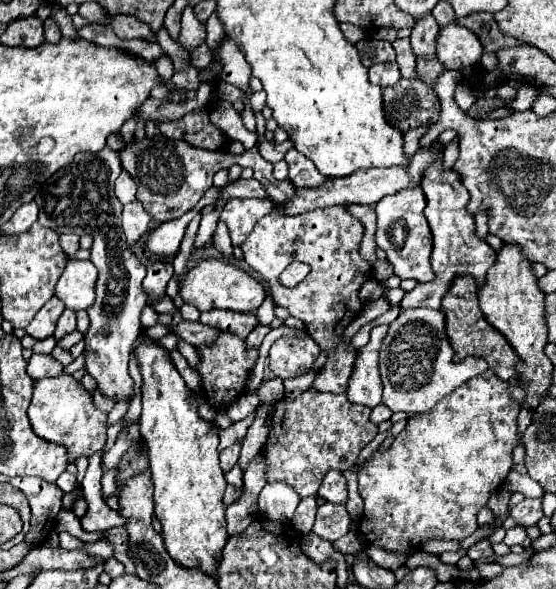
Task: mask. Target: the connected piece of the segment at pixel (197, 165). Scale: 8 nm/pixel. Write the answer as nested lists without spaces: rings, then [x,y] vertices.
[[[156,135],[152,141],[144,139],[142,143],[130,143],[126,149],[120,151],[120,161],[122,167],[130,173],[130,177],[138,185],[136,199],[142,201],[144,209],[154,217],[154,221],[170,221],[178,219],[184,213],[188,213],[200,199],[202,195],[212,187],[212,177],[220,169],[230,169],[234,163],[242,167],[252,167],[256,171],[256,179],[268,187],[268,197],[274,199],[274,203],[286,203],[292,199],[292,189],[294,185],[284,179],[282,183],[272,177],[272,163],[268,163],[260,151],[258,145],[248,149],[242,155],[230,155],[224,151],[206,151],[200,147],[194,147],[186,141],[174,141],[170,143],[168,139],[158,139],[162,135]]]

